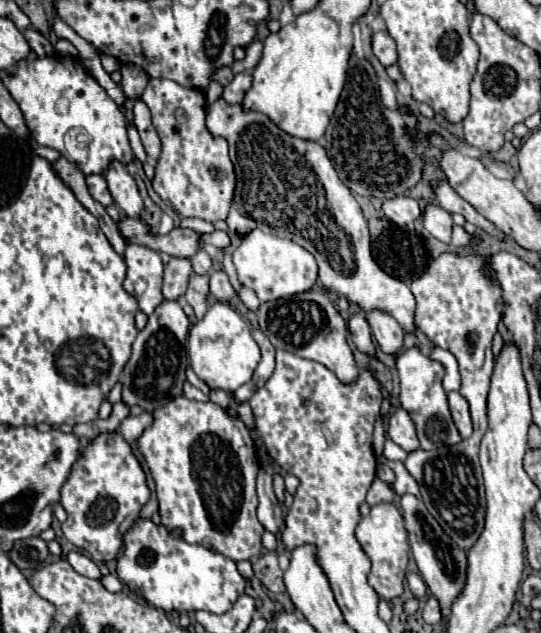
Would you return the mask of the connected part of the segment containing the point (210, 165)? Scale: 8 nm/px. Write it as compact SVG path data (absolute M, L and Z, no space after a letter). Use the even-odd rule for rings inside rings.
M150 79L140 99L148 105L152 123L162 141L162 155L156 163L152 181L154 191L162 199L168 199L182 219L198 217L210 223L226 219L236 179L232 161L228 159L226 141L222 137L212 137L204 125L204 91L184 89L170 79Z

